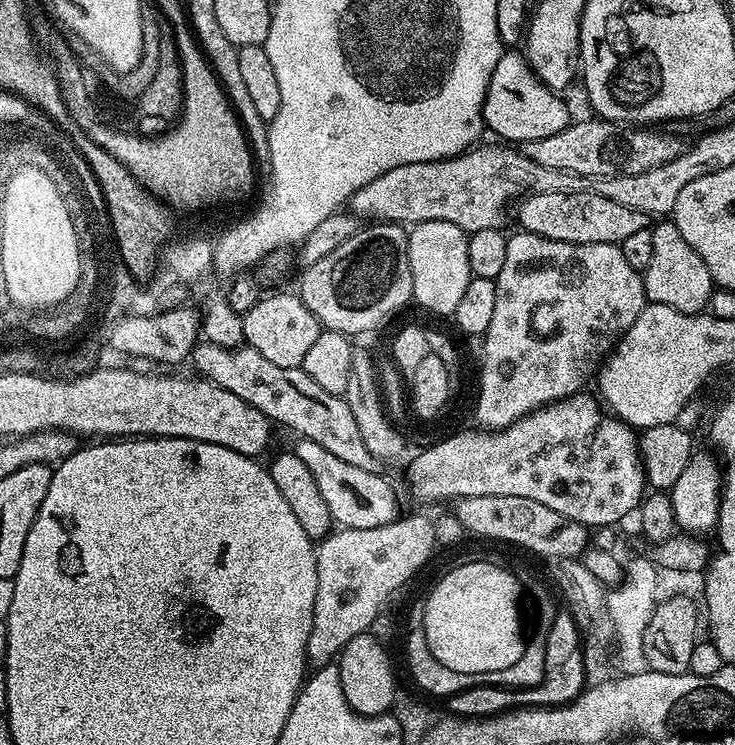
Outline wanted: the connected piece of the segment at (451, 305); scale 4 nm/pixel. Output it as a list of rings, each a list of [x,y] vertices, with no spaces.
[[[422,222],[408,232],[408,257],[412,275],[412,300],[436,316],[451,317],[462,293],[472,281],[470,258],[466,258],[469,233],[450,222]]]

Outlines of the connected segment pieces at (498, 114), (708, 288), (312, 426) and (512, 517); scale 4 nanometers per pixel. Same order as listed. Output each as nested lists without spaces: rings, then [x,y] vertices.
[[[504,50],[501,51],[500,57],[498,58],[498,66],[494,66],[494,74],[490,78],[488,83],[488,89],[486,90],[486,98],[484,99],[484,126],[485,129],[490,133],[493,132],[493,137],[499,138],[504,142],[516,142],[512,140],[517,140],[517,142],[523,142],[525,140],[537,140],[538,138],[550,138],[550,134],[558,134],[558,130],[566,130],[569,124],[573,123],[574,116],[568,113],[568,104],[563,100],[561,93],[559,91],[547,88],[544,83],[539,80],[534,74],[534,70],[528,65],[527,55],[523,51],[516,52],[520,50]]]
[[[660,222],[652,228],[654,255],[650,257],[650,266],[642,274],[644,277],[644,295],[654,303],[664,303],[675,310],[689,313],[703,313],[709,306],[708,299],[714,293],[712,275],[706,270],[706,262],[698,258],[698,250],[682,238],[678,226],[671,222]]]
[[[207,342],[197,343],[193,348],[190,364],[200,371],[197,373],[203,379],[213,380],[218,386],[230,390],[230,394],[238,394],[238,398],[242,398],[242,402],[254,406],[254,410],[258,410],[268,417],[273,425],[285,424],[286,427],[293,428],[297,432],[295,434],[297,437],[310,442],[318,442],[318,446],[330,450],[330,454],[342,458],[342,462],[350,462],[350,466],[359,466],[361,470],[370,470],[371,472],[381,471],[381,461],[376,460],[374,454],[370,454],[370,450],[366,448],[366,442],[362,442],[362,434],[358,434],[358,422],[354,422],[354,414],[350,414],[347,399],[344,396],[330,394],[330,390],[322,390],[322,386],[318,386],[318,382],[314,382],[314,378],[310,378],[310,374],[306,374],[303,367],[274,366],[274,362],[262,358],[262,354],[258,354],[258,350],[253,348],[247,346],[234,349],[223,348]]]
[[[486,494],[485,496],[462,496],[455,501],[454,514],[458,518],[463,531],[468,536],[485,536],[488,540],[505,540],[508,544],[517,544],[536,556],[549,556],[552,560],[561,562],[575,561],[583,557],[589,547],[588,535],[590,529],[587,524],[579,524],[562,514],[558,510],[550,510],[550,506],[542,506],[542,502],[534,502],[534,498],[518,498],[506,494]]]

